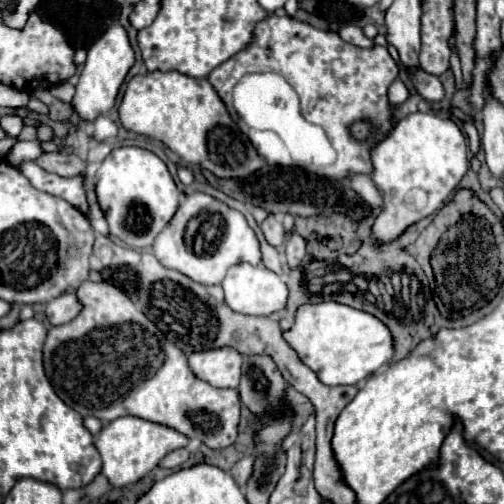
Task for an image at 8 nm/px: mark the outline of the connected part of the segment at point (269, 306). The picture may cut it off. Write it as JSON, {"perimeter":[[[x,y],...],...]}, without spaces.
{"perimeter":[[[235,264],[229,268],[225,280],[221,282],[225,290],[225,302],[239,314],[253,314],[253,316],[271,316],[285,308],[287,302],[287,286],[273,270],[265,266],[251,266],[251,264]]]}

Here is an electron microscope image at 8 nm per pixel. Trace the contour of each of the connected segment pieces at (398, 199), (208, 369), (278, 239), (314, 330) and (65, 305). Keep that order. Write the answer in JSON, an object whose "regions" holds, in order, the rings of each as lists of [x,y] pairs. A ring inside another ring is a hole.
{"regions":[[[[415,112],[415,114],[409,114],[407,118],[403,118],[401,122],[397,122],[393,132],[373,148],[371,162],[375,168],[373,182],[377,184],[383,200],[385,200],[385,208],[383,208],[381,216],[375,218],[375,224],[373,224],[373,236],[379,243],[389,243],[398,239],[399,234],[407,226],[411,226],[417,220],[435,212],[443,204],[443,200],[451,194],[451,190],[455,190],[455,186],[461,182],[465,172],[469,170],[467,142],[465,142],[461,128],[451,118],[441,118],[431,112]]],[[[233,348],[193,352],[187,356],[191,372],[215,388],[237,388],[243,356]]],[[[269,214],[265,218],[265,222],[261,224],[261,230],[263,230],[263,234],[271,246],[279,246],[285,242],[285,230],[283,230],[281,222],[277,220],[277,216],[273,216],[273,214]]],[[[339,302],[303,304],[295,314],[293,328],[285,332],[285,340],[297,348],[301,360],[329,386],[357,384],[393,358],[391,330],[373,314]]],[[[65,290],[61,296],[53,298],[47,308],[45,314],[49,318],[49,324],[53,326],[61,326],[67,324],[69,320],[73,320],[79,312],[81,312],[81,302],[77,298],[77,290]]]]}

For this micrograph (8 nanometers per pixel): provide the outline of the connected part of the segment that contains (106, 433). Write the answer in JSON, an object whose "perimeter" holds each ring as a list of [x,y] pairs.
{"perimeter":[[[123,416],[107,424],[101,434],[95,440],[95,448],[99,450],[103,458],[103,476],[109,480],[111,488],[121,488],[127,484],[133,484],[141,480],[145,474],[149,474],[169,452],[185,448],[189,444],[189,438],[181,432],[155,424],[137,416]]]}

